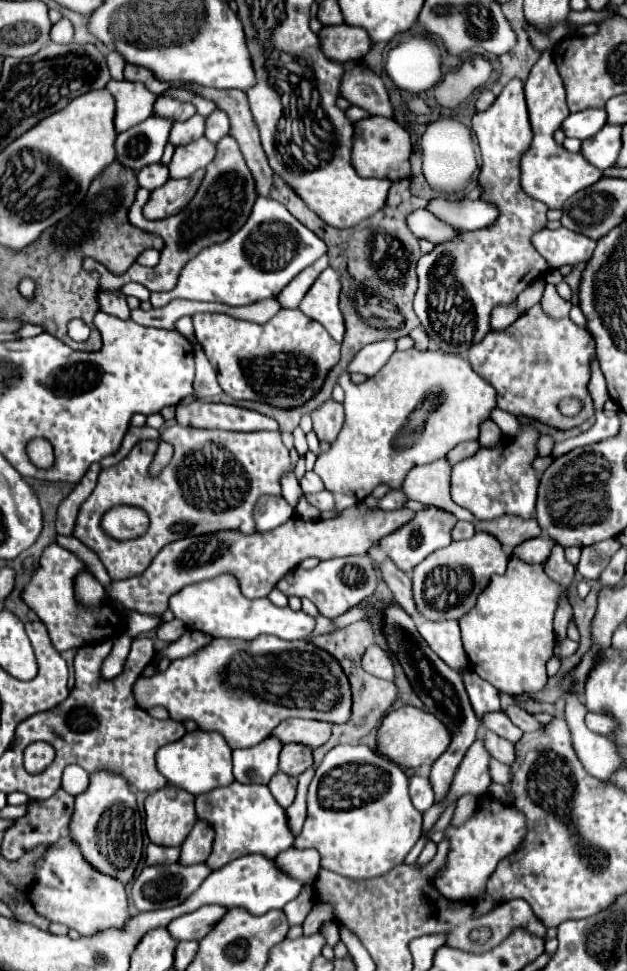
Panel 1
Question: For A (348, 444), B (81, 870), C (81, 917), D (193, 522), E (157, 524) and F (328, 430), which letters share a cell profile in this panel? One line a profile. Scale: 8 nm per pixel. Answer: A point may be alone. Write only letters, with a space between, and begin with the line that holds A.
A
B C
D E
F

